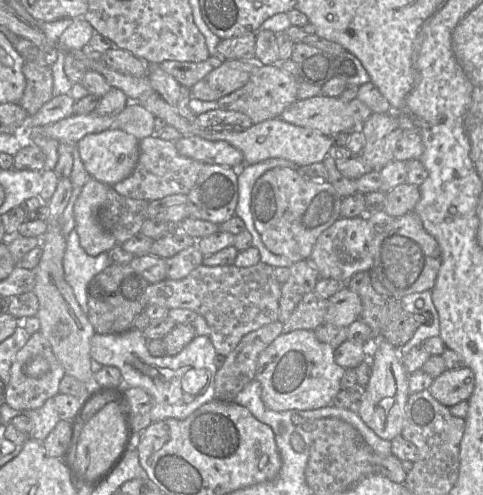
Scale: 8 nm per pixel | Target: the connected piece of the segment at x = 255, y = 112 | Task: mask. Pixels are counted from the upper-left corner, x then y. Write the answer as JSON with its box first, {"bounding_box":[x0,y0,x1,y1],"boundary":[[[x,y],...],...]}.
{"bounding_box":[216,63,298,124],"boundary":[[[256,63],[245,85],[216,101],[218,109],[241,112],[247,115],[253,124],[280,117],[281,113],[298,99],[298,82],[298,78],[285,72],[279,64]]]}

